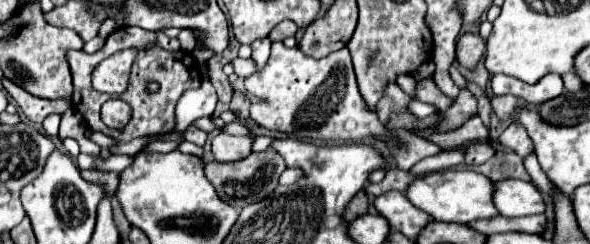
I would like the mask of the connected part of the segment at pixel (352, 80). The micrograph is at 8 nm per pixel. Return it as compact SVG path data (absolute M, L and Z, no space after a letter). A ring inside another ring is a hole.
M272 43L272 55L266 67L260 73L250 75L244 85L250 95L262 99L250 105L250 119L268 131L278 131L298 139L326 141L326 143L358 143L368 141L372 135L388 133L384 125L378 121L376 113L368 109L366 101L360 95L348 49L340 49L322 59L314 59L306 57L298 47L288 49L284 47L284 43Z

